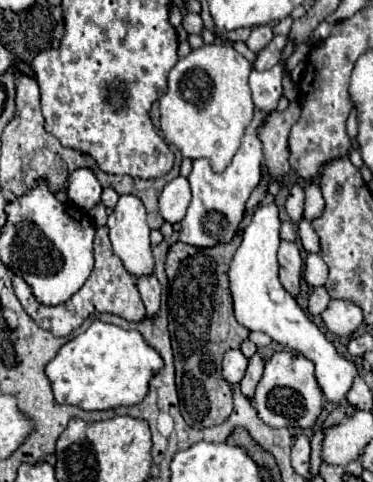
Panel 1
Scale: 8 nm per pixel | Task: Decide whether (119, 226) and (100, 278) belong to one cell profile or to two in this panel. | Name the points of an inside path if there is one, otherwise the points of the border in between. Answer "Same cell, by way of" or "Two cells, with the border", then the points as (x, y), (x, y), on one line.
Two cells, with the border (106, 225), (109, 228), (109, 237), (114, 252), (122, 260), (122, 264), (128, 271), (128, 274), (135, 279)

